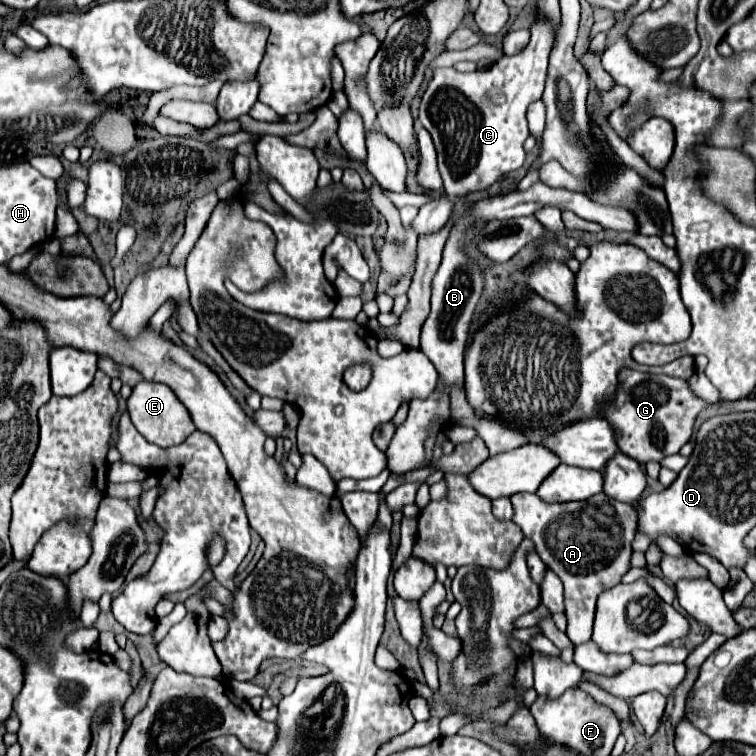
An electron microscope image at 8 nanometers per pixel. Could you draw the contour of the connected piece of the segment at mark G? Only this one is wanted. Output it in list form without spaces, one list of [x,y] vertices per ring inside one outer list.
[[[623,369],[619,371],[619,389],[615,393],[615,401],[611,401],[607,407],[605,419],[611,421],[619,433],[623,433],[623,437],[619,437],[621,453],[639,461],[641,465],[647,465],[649,461],[661,463],[663,457],[679,453],[693,435],[695,419],[707,407],[709,403],[697,397],[685,379]]]

